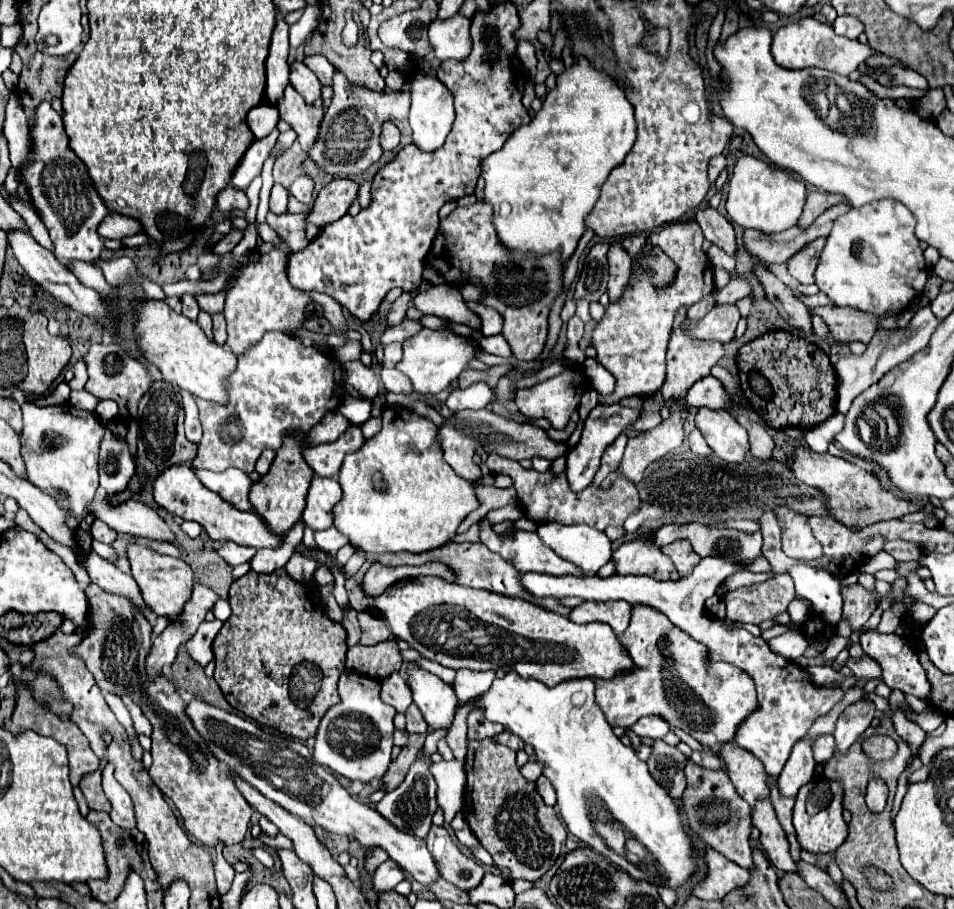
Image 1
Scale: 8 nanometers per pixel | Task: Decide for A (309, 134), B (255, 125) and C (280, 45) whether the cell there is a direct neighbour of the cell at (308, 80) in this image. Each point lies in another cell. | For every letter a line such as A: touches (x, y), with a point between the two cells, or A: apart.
A: touches (300, 95)
B: apart
C: touches (288, 75)

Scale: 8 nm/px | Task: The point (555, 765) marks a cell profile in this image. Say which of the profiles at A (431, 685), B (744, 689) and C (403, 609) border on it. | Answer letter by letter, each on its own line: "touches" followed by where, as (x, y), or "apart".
A: touches (453, 720)
B: touches (599, 706)
C: touches (545, 682)

